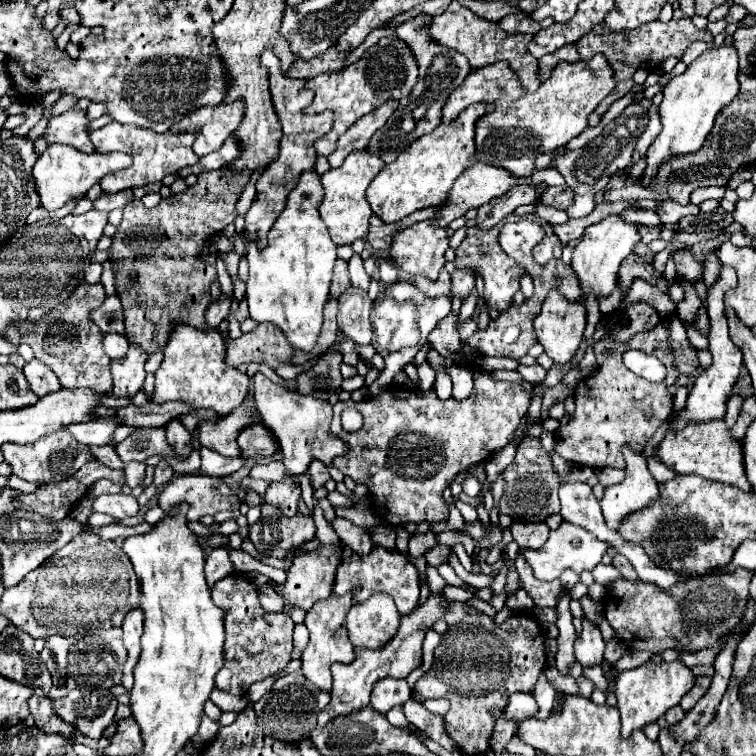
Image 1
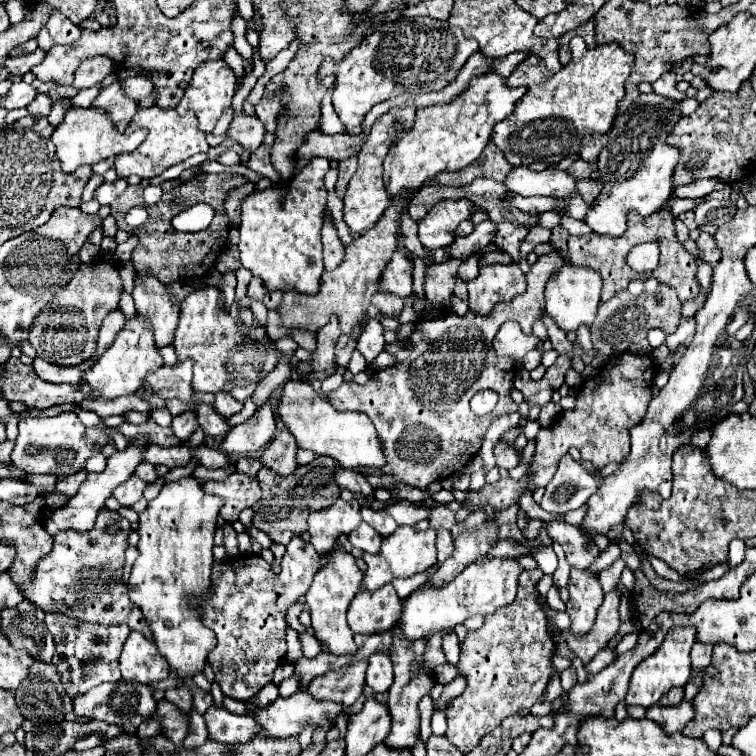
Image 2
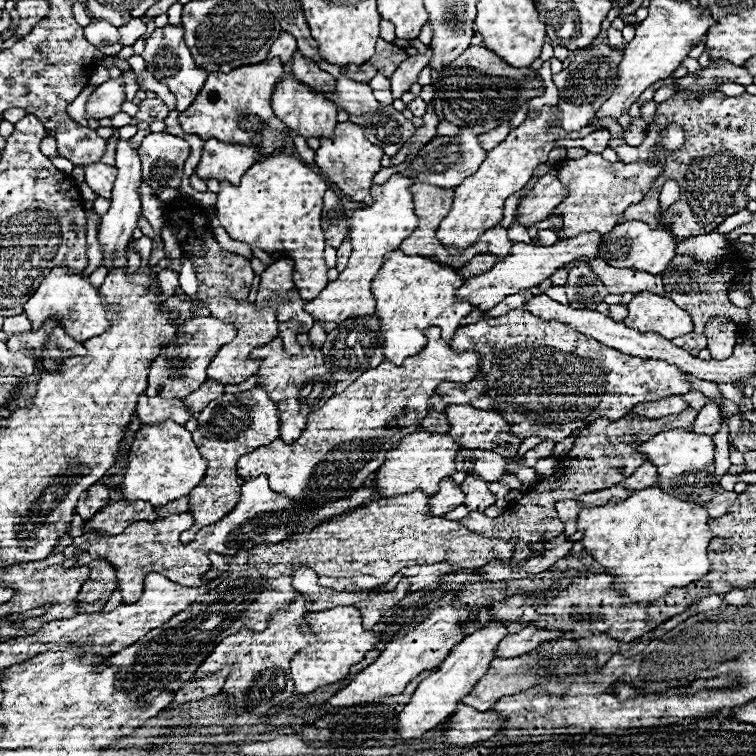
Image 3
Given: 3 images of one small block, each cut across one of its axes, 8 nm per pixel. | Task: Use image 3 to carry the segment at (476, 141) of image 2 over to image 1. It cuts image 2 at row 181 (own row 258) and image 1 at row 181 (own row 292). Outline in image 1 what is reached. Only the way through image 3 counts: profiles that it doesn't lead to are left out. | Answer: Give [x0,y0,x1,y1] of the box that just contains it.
[366,104,492,224]

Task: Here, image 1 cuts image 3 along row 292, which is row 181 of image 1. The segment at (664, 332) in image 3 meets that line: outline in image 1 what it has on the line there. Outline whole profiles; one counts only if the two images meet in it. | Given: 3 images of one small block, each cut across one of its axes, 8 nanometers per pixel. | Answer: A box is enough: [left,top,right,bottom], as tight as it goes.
[640,44,740,186]

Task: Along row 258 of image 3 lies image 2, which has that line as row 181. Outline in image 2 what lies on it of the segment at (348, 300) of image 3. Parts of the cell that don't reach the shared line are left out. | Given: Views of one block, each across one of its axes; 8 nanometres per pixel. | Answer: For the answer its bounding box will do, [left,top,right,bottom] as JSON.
[342,106,416,234]

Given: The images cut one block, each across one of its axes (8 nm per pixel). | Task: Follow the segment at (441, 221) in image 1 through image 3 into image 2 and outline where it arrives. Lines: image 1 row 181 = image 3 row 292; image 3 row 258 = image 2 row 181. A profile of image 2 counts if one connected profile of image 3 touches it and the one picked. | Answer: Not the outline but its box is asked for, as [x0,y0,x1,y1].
[504,166,588,220]

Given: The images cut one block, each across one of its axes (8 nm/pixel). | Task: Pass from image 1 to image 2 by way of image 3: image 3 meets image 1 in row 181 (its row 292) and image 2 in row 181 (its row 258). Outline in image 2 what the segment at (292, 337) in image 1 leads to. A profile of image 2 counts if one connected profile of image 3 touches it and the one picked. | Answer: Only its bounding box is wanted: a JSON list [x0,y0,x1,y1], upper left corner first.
[240,158,328,294]

